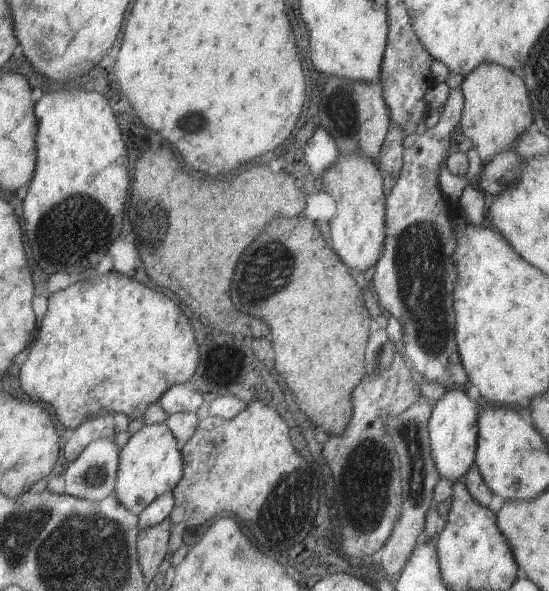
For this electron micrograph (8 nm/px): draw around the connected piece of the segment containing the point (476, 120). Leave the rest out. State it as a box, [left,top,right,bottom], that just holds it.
[457,62,532,165]

